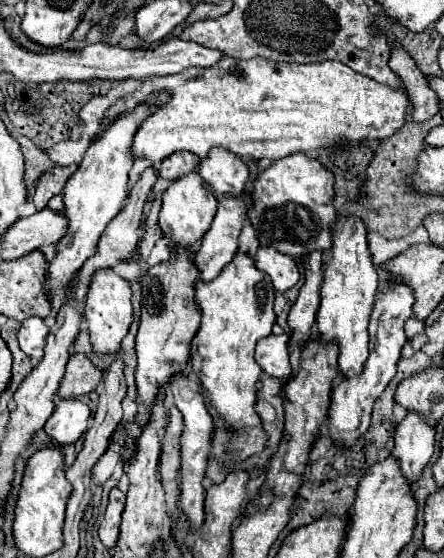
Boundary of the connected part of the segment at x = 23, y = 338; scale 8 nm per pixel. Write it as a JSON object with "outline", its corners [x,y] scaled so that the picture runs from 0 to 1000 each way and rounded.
{"outline":[[[61,568],[61,575],[52,575],[38,593],[38,611],[47,629],[56,629],[74,643],[92,643],[106,597],[110,586],[97,579],[92,568]]]}

